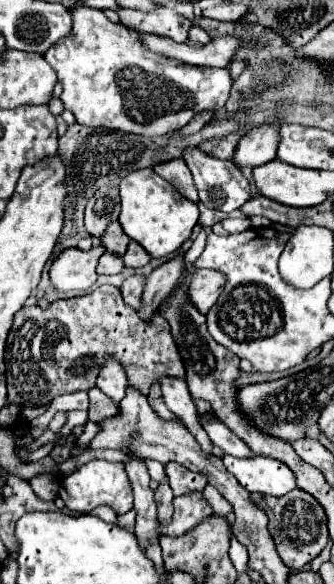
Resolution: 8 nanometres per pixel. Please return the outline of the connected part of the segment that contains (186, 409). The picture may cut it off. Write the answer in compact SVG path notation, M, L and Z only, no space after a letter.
M161 378L161 388L163 388L163 400L165 400L167 408L197 438L201 448L211 452L211 440L201 426L201 418L195 408L195 402L187 390L187 384L183 380L175 380L175 378Z

